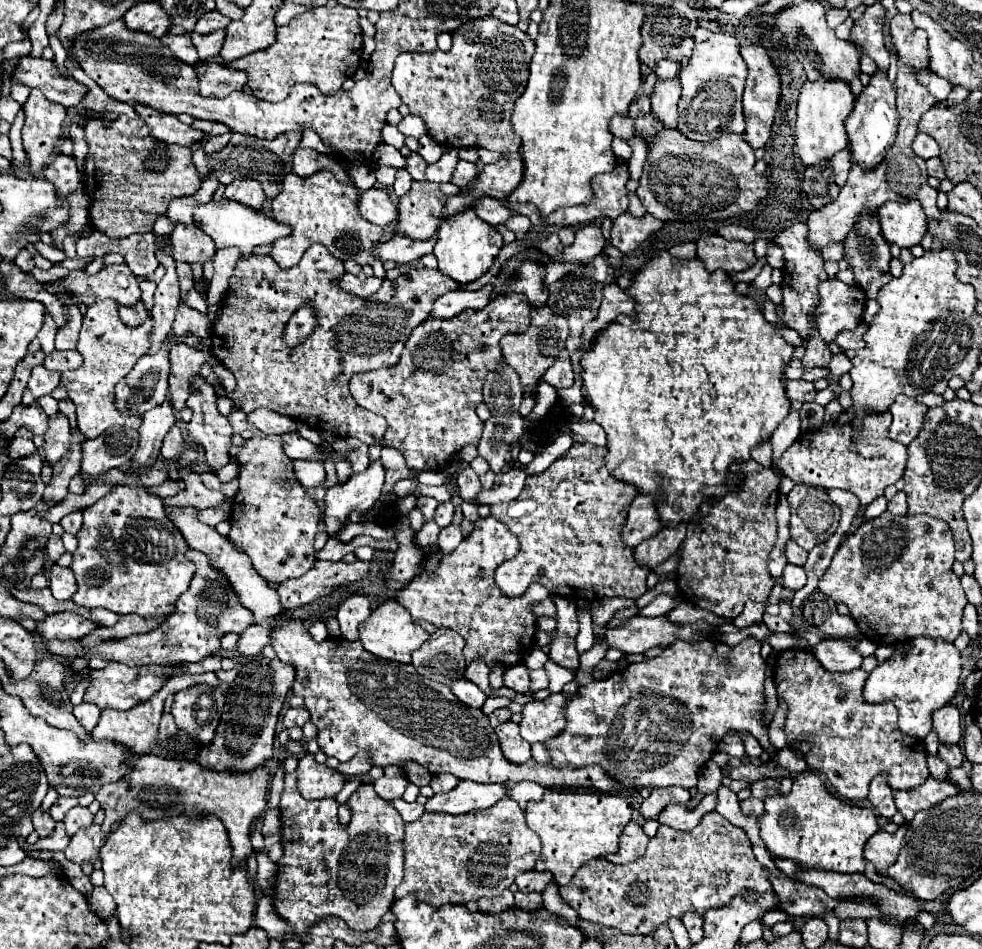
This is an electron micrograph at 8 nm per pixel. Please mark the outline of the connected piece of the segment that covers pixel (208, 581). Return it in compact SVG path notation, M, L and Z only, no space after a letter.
M187 550L185 558L195 564L195 574L191 586L177 600L175 612L165 616L165 622L147 634L137 634L121 640L111 640L95 648L93 656L105 656L107 660L123 662L129 666L139 664L169 664L169 662L199 662L221 648L221 638L227 632L247 630L253 624L253 614L241 606L237 594L233 594L229 580L221 574L221 570L213 570L205 554L197 550Z

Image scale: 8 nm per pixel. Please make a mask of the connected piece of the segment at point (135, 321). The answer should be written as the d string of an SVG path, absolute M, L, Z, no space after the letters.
M139 300L135 306L119 306L119 316L121 316L121 320L123 320L123 324L127 324L127 326L139 326L139 324L143 324L145 322L145 318L149 316L149 312L145 310L145 306L143 306L143 302Z

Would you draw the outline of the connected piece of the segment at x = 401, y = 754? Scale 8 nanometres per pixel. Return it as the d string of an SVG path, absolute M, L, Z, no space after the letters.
M283 622L275 626L273 648L281 662L289 662L295 668L293 696L303 696L305 708L311 714L311 722L319 728L317 742L327 756L335 756L339 762L353 758L357 752L367 750L371 754L371 766L405 766L409 762L427 768L431 774L453 774L461 780L473 780L481 784L503 784L503 782L537 782L545 788L587 788L599 792L623 792L617 782L613 782L601 766L589 768L555 768L551 764L539 764L533 758L525 764L511 764L505 760L499 748L497 734L489 726L487 716L481 710L473 710L463 702L457 702L457 696L449 686L421 678L413 664L385 662L369 654L359 640L345 642L343 638L327 638L325 642L313 642L311 634L301 626L301 622Z

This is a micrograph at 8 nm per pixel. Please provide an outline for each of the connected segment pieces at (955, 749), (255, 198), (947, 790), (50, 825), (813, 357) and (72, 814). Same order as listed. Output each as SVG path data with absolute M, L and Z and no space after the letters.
M955 744L955 746L943 746L939 748L939 758L949 764L949 766L961 766L963 764L963 752L961 752L961 746Z
M235 180L225 188L225 196L227 200L235 200L241 202L253 210L261 210L263 202L265 202L265 194L259 182L255 180Z
M929 776L927 782L915 790L895 790L895 806L905 816L905 820L911 822L919 810L927 810L945 798L955 796L957 792L959 790L953 782L935 780Z
M35 812L33 814L33 826L41 838L47 838L55 830L55 820L45 812Z
M811 336L805 346L805 356L801 358L805 370L809 368L827 368L831 360L831 350L827 348L821 336Z
M75 806L65 814L65 826L67 826L67 834L73 836L79 828L91 826L93 824L93 814L89 812L89 808L83 806Z

